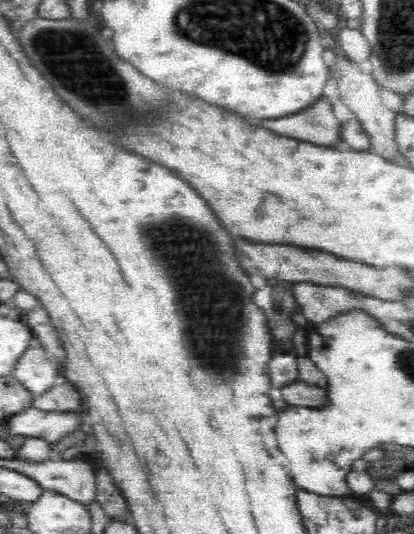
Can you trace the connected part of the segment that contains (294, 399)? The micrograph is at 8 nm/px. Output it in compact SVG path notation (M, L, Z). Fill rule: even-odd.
M292 381L280 388L271 386L269 395L272 400L284 400L292 406L308 406L308 408L323 408L327 405L326 389L304 381Z

